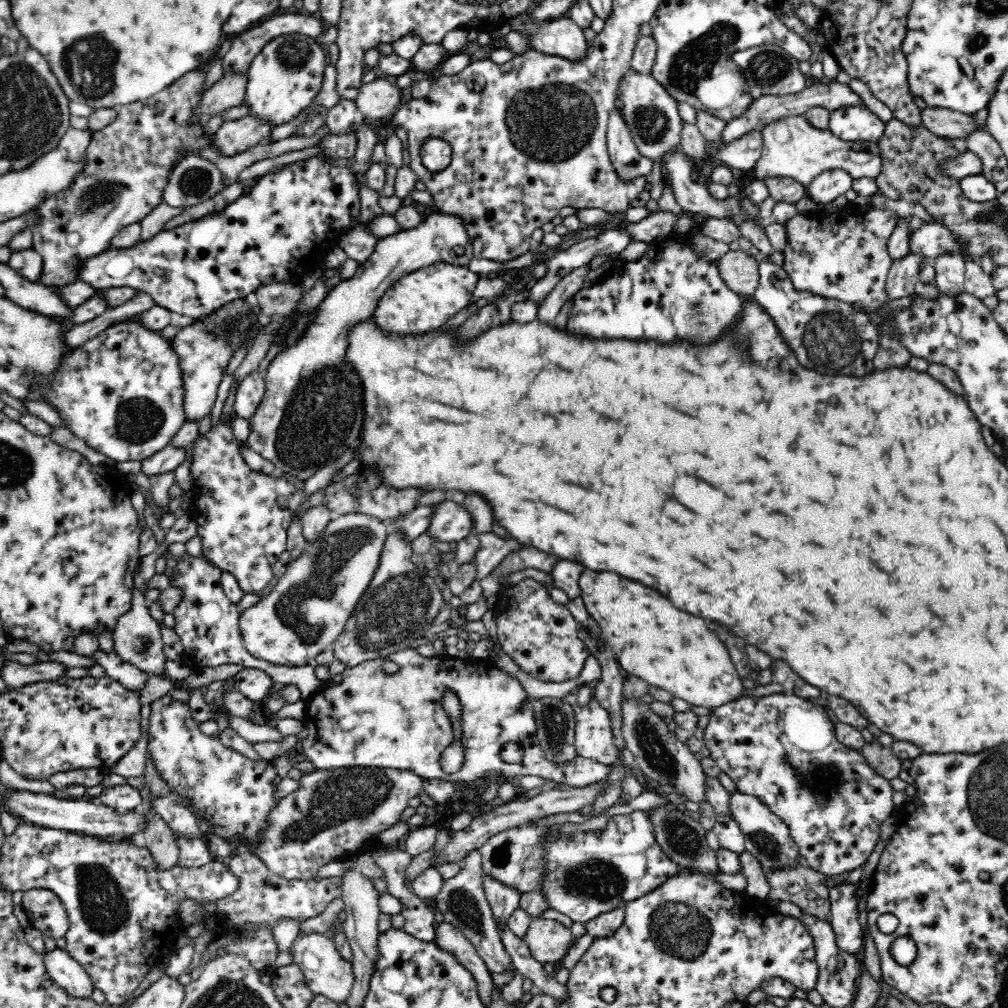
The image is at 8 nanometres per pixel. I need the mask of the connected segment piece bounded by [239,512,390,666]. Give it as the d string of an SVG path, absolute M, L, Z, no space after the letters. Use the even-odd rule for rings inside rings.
M352 512L335 515L326 524L320 539L306 544L300 558L285 566L282 578L273 590L256 604L241 611L239 629L244 648L254 657L282 666L315 665L315 658L330 646L344 630L345 622L351 617L364 591L376 572L380 553L390 528L377 518Z

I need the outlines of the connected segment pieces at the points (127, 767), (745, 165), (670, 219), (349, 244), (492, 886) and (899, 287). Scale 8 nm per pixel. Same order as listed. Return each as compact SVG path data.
M151 705L141 706L142 716L142 738L138 740L136 746L128 752L112 769L110 772L120 774L128 778L144 777L146 770L146 759L148 754L148 726L150 726L150 716L152 715Z
M752 130L714 151L719 164L736 170L750 170L756 166L763 149L763 136L760 130Z
M658 211L648 215L647 218L637 224L629 223L623 230L627 230L627 234L630 234L635 242L650 244L659 240L659 238L668 236L674 230L678 218L680 216L677 216L674 212Z
M358 223L339 239L339 248L342 248L352 260L363 263L373 254L378 240L369 228Z
M483 875L482 884L499 932L507 924L512 912L519 907L522 893L516 887L502 884L490 875Z
M908 253L906 256L895 260L891 265L884 291L890 299L904 298L915 294L914 287L921 282L921 269L924 262L930 261L924 255Z

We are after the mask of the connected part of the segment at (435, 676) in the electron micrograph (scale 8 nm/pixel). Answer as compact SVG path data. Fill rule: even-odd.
M407 648L402 649L396 652L392 652L392 654L388 654L386 658L376 658L362 661L360 664L357 664L353 667L346 667L341 674L342 682L340 684L336 684L336 686L322 688L317 693L315 692L309 700L307 700L307 718L304 722L304 728L308 729L309 734L305 740L302 740L302 749L304 751L304 756L310 759L310 762L314 763L314 767L316 769L321 770L331 770L331 769L340 769L340 768L355 768L355 767L375 767L375 768L394 768L398 770L412 770L412 772L424 777L425 779L429 778L439 778L448 782L453 782L458 785L463 785L467 783L474 782L488 782L492 776L499 776L498 778L504 780L509 779L516 782L519 778L523 776L540 776L540 778L555 780L556 782L563 783L564 785L568 785L569 787L583 787L587 784L598 782L599 780L605 780L608 773L610 773L611 768L608 765L602 765L598 762L589 760L588 758L577 757L577 759L572 760L570 763L566 765L556 765L556 763L550 763L544 757L544 751L540 749L540 745L538 745L536 739L536 720L534 719L534 709L532 709L532 700L524 691L524 687L520 685L520 682L511 676L508 676L504 671L497 669L492 662L487 660L475 660L471 657L467 657L465 655L459 654L449 654L445 652L443 655L433 655L432 657L425 657L420 655L416 648ZM386 660L392 660L399 666L399 670L393 674L388 674L382 670L382 664L386 662ZM446 692L453 692L458 696L460 700L462 708L462 727L460 728L458 733L454 733L454 729L452 729L452 723L450 723L450 719L448 719L448 715L446 715L446 711L444 711L444 706L442 706L442 696L446 694ZM460 741L460 745L462 745L462 749L464 749L464 766L463 769L459 772L454 773L446 773L441 766L441 759L444 750L451 746L453 742ZM508 742L516 742L516 744L520 745L520 749L522 749L522 762L520 764L507 764L503 762L501 758L501 751L505 748L505 745Z

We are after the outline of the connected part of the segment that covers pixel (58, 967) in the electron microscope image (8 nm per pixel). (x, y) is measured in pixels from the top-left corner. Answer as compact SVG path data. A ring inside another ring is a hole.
M56 947L54 950L43 952L43 962L52 981L68 994L76 998L91 998L93 985L90 975L84 966L66 951Z

